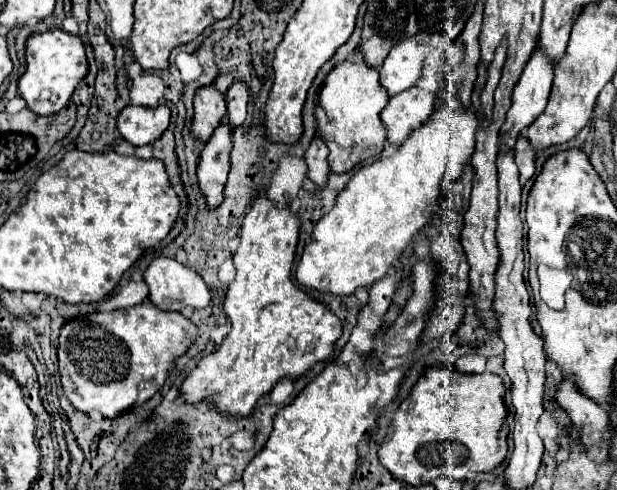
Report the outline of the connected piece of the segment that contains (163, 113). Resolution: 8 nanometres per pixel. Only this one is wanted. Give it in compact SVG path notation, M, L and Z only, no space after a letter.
M126 106L118 116L118 132L134 146L144 146L162 136L170 124L170 108L156 106Z

